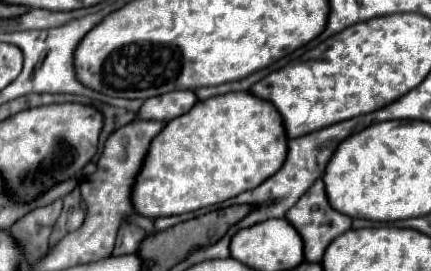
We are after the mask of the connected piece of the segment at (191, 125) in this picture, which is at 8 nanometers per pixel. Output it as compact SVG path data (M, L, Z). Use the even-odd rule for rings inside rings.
M249 91L217 95L169 121L153 139L133 187L133 207L141 215L157 219L223 203L259 187L281 169L285 157L287 139L281 115L265 99L249 95Z

